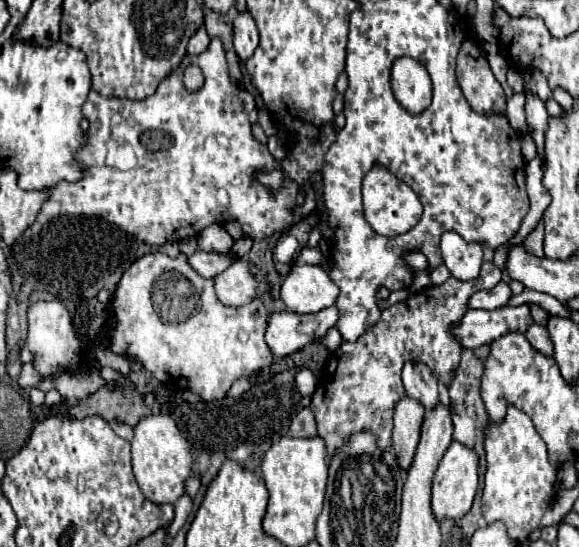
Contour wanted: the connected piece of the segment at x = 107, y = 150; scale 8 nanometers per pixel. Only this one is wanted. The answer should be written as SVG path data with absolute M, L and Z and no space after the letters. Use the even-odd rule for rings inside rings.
M212 40L200 56L186 54L180 66L160 82L156 94L144 100L134 102L128 98L104 98L92 90L86 104L82 106L82 114L90 122L90 128L86 132L86 148L76 150L76 162L86 168L86 174L78 182L56 184L52 198L60 202L62 214L100 216L150 246L194 238L210 224L218 224L220 212L222 224L226 224L228 220L240 220L244 234L252 236L254 240L282 232L292 226L296 190L292 184L288 184L288 190L280 190L276 196L270 196L268 188L256 182L254 172L258 168L272 170L276 166L276 160L268 152L266 144L256 142L250 132L248 113L255 108L253 96L228 80L226 56L220 40ZM188 64L198 64L206 78L202 90L198 90L196 94L190 94L182 84L182 72ZM220 190L226 192L226 200L218 200Z

